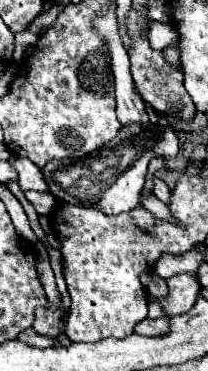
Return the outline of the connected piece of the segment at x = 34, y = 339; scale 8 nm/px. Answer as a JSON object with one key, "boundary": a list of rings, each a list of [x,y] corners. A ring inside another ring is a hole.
{"boundary":[[[26,329],[26,331],[22,331],[20,335],[18,335],[18,339],[20,341],[26,341],[28,345],[34,345],[34,347],[40,347],[40,349],[44,349],[44,347],[52,347],[56,341],[52,341],[50,337],[40,337],[40,333],[36,333],[34,329]]]}

